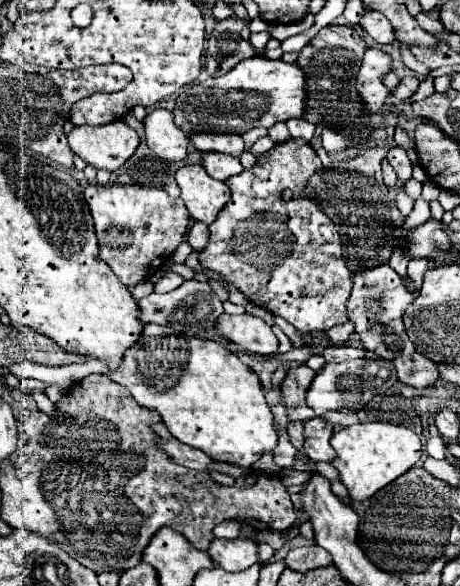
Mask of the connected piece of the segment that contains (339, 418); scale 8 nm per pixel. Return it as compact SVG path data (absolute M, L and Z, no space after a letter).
M329 410L329 412L325 412L323 416L319 416L321 420L325 420L325 422L329 422L329 424L341 424L341 426L349 426L349 424L357 424L357 414L355 412L335 412L335 410Z

